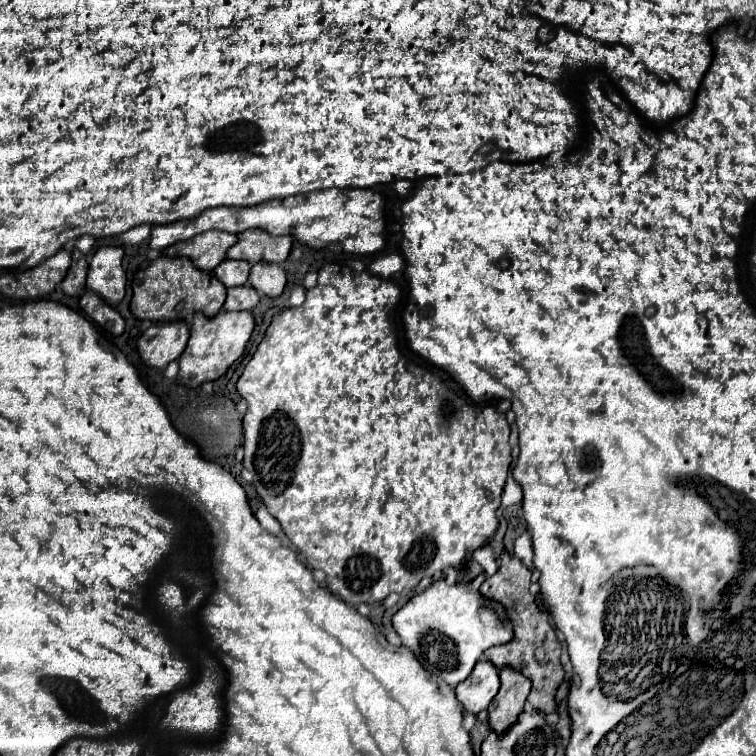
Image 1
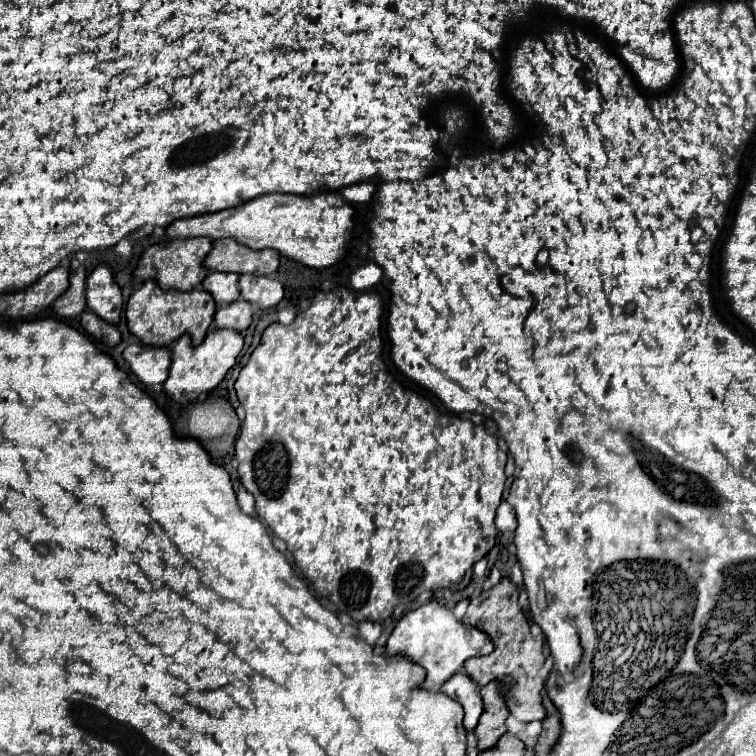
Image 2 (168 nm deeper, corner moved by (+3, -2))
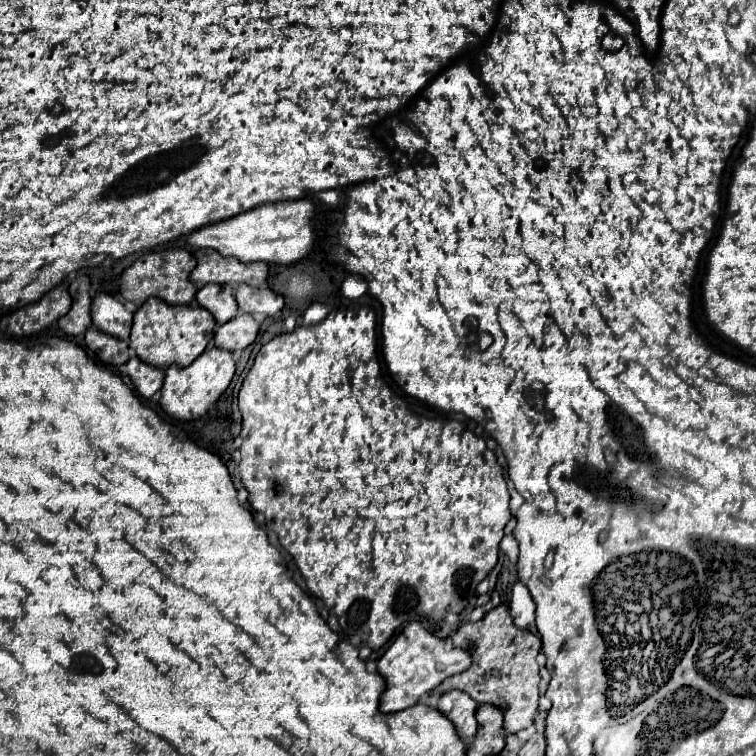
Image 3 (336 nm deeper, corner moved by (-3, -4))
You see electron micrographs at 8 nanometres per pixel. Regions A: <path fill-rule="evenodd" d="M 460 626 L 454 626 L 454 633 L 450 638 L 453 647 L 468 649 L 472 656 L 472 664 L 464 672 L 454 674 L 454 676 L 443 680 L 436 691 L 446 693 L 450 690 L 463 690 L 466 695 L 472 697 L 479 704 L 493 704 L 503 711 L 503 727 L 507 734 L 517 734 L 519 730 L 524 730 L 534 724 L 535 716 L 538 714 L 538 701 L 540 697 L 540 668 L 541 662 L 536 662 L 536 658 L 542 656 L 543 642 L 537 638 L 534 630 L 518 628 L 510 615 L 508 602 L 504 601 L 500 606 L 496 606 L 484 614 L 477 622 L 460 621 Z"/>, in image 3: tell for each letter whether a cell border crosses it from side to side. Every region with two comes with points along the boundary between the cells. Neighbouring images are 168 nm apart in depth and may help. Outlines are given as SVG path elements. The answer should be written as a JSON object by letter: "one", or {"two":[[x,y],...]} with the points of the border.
{"A":"one"}

